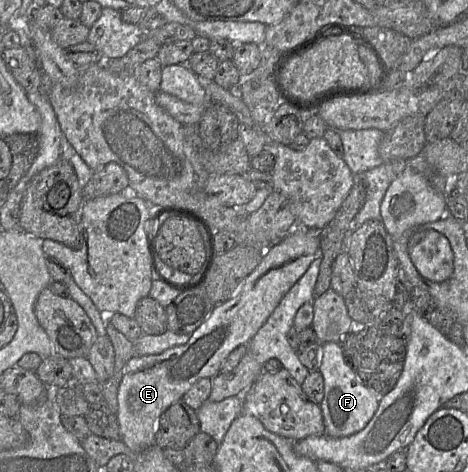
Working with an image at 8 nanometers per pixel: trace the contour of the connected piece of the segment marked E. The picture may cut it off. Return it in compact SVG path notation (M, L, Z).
M298 225L282 241L265 249L255 270L244 280L239 289L227 301L215 305L210 316L191 334L187 343L169 348L155 355L133 356L125 365L118 387L116 413L120 440L131 453L140 452L154 444L155 427L161 414L202 378L213 378L229 354L240 345L248 345L266 322L283 296L302 277L310 264L320 256L319 231Z

